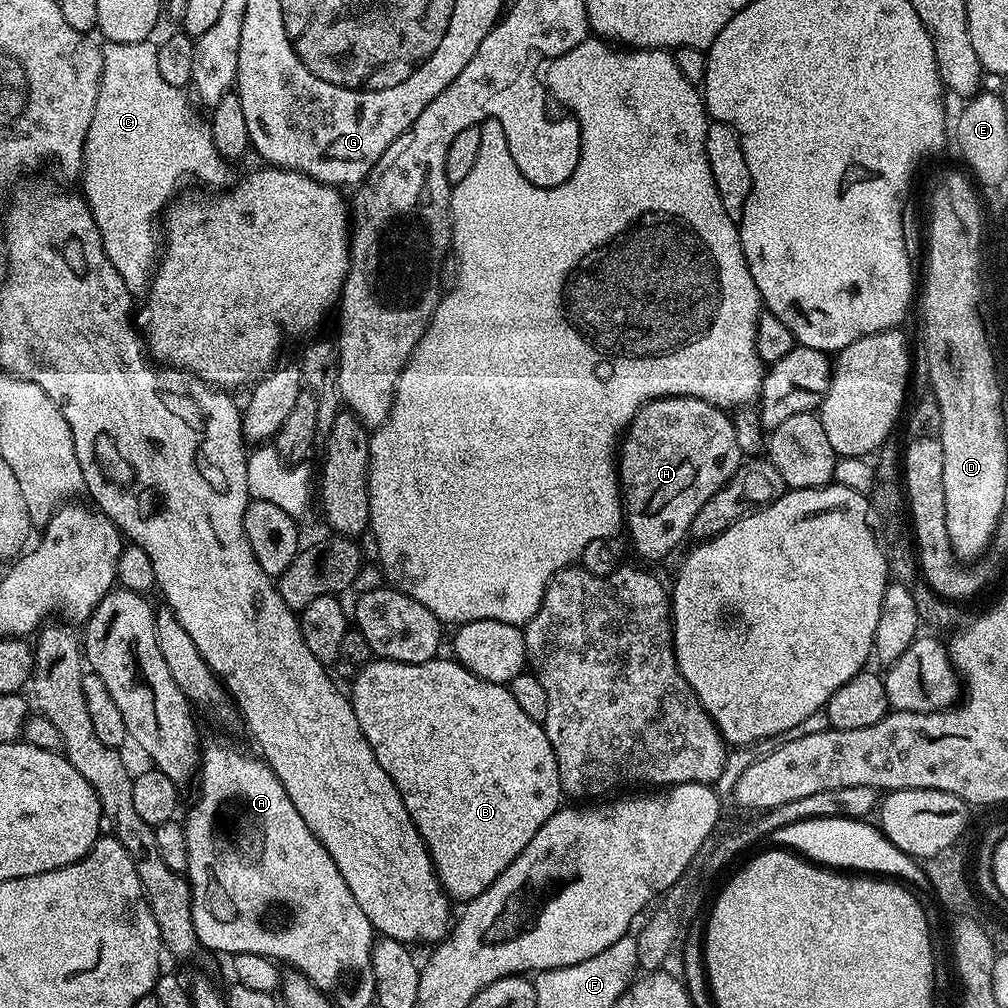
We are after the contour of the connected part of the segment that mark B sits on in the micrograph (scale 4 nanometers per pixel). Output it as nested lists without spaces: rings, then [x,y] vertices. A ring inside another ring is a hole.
[[[373,658],[368,661],[365,668],[359,669],[351,677],[352,692],[350,699],[354,718],[358,718],[358,726],[362,726],[362,734],[366,734],[366,742],[370,742],[370,750],[374,750],[374,758],[378,758],[378,766],[390,774],[394,786],[398,786],[398,794],[402,794],[402,802],[423,838],[424,845],[428,847],[428,853],[432,864],[436,867],[436,877],[440,879],[440,887],[453,901],[467,902],[478,898],[482,890],[486,890],[526,850],[530,838],[542,830],[542,826],[552,815],[557,812],[562,804],[562,789],[560,787],[560,775],[558,774],[558,762],[554,758],[554,750],[550,746],[550,738],[546,738],[544,725],[534,722],[514,702],[514,694],[510,694],[507,686],[486,682],[478,678],[470,670],[466,670],[455,658],[437,658],[427,660],[421,664],[407,664],[406,662],[394,662],[393,660],[381,660]]]

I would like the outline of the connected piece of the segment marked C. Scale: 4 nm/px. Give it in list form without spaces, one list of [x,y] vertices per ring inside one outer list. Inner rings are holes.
[[[139,44],[103,45],[102,78],[94,106],[94,118],[90,118],[90,130],[84,143],[82,169],[82,195],[94,214],[94,222],[98,222],[106,258],[114,262],[114,270],[122,274],[129,292],[136,298],[143,297],[149,291],[154,269],[158,264],[158,253],[162,248],[162,240],[158,235],[158,217],[173,203],[177,195],[176,183],[187,176],[193,176],[194,179],[209,184],[212,190],[229,187],[229,165],[218,154],[207,123],[203,119],[200,121],[192,113],[193,101],[189,93],[165,82],[162,74],[158,74],[156,63],[149,63],[148,68],[140,68],[144,50]]]

